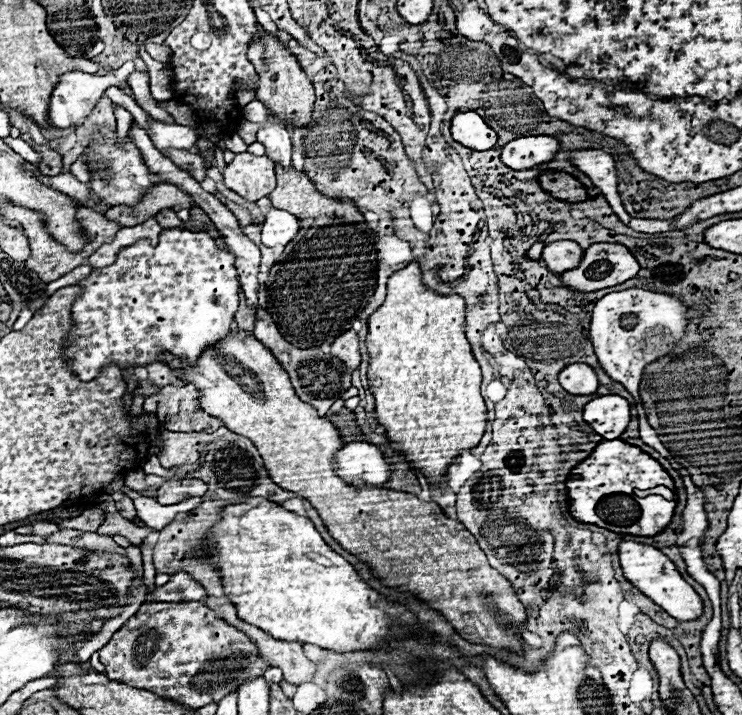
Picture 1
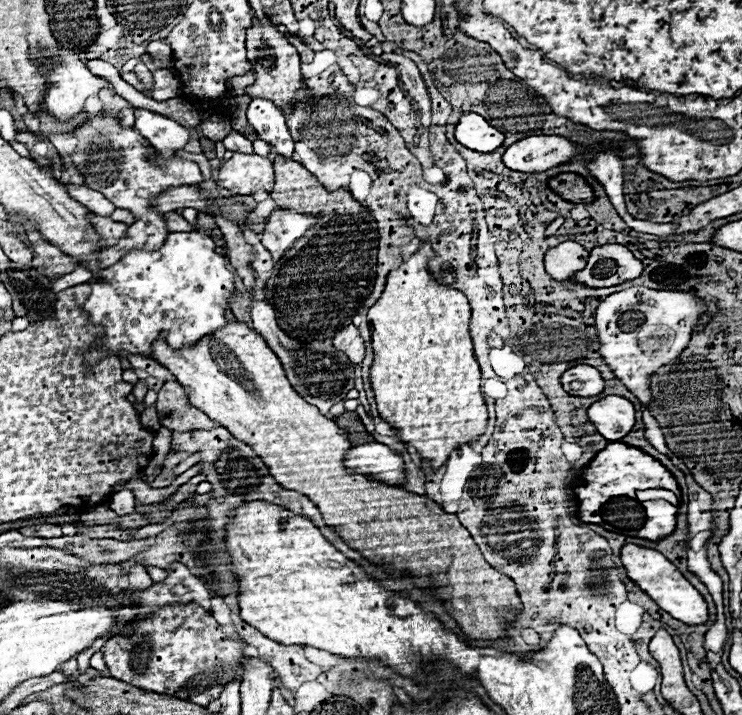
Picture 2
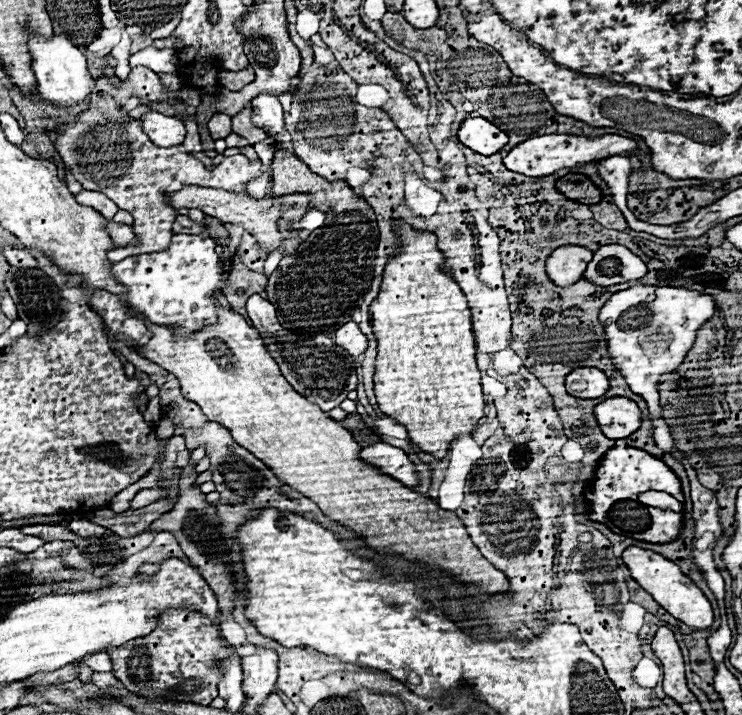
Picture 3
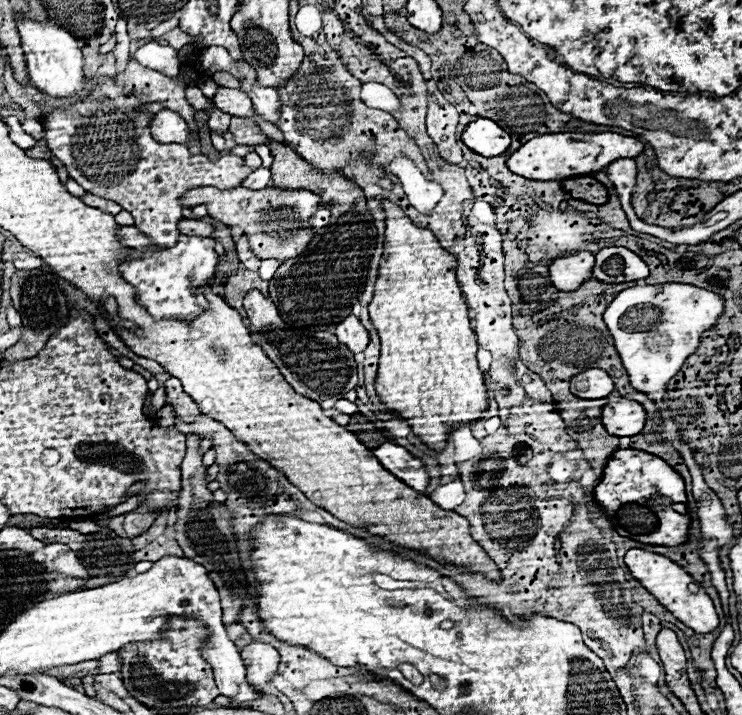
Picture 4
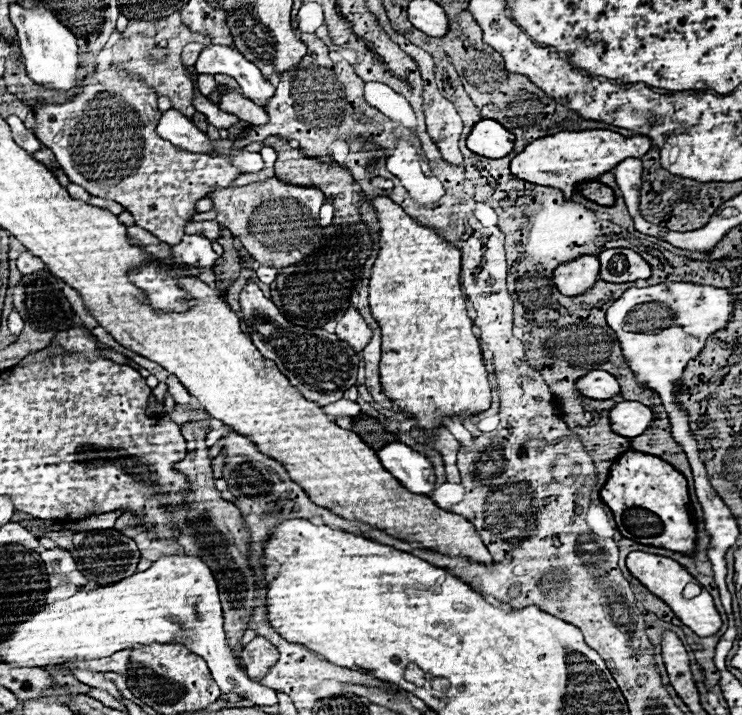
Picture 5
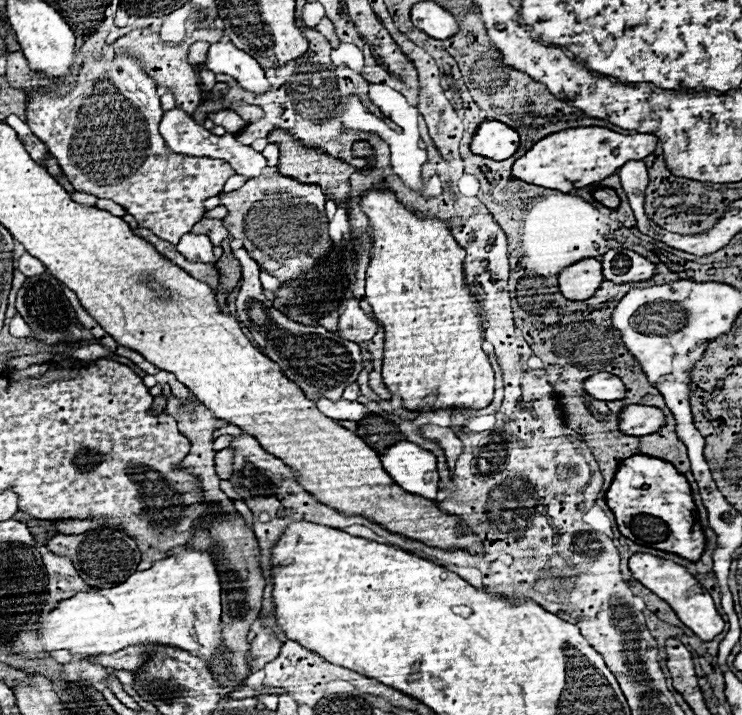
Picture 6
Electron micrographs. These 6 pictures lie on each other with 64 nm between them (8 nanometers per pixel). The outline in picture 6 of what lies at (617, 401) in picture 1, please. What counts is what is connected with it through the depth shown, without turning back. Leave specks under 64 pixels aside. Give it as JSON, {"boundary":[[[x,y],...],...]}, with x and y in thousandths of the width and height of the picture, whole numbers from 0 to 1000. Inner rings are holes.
{"boundary":[[[852,565],[836,576],[836,601],[846,610],[871,610],[887,604],[898,593],[898,582],[884,568]]]}

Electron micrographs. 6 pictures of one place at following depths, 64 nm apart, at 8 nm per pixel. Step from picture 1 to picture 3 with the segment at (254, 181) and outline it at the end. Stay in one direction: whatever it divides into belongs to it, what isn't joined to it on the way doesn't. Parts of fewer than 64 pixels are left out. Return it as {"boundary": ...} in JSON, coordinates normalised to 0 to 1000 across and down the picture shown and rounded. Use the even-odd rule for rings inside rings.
{"boundary":[[[143,131],[135,134],[119,154],[108,157],[100,171],[86,173],[75,187],[75,213],[111,257],[113,266],[129,266],[143,271],[159,291],[181,299],[181,324],[191,336],[183,344],[170,344],[148,352],[148,366],[167,364],[170,358],[216,352],[229,344],[235,330],[232,313],[240,294],[229,288],[229,277],[248,260],[286,260],[310,269],[332,266],[334,252],[353,241],[353,227],[337,227],[329,215],[302,221],[294,232],[280,238],[267,221],[253,215],[248,204],[213,207],[191,185],[191,168],[178,168],[159,143]]]}

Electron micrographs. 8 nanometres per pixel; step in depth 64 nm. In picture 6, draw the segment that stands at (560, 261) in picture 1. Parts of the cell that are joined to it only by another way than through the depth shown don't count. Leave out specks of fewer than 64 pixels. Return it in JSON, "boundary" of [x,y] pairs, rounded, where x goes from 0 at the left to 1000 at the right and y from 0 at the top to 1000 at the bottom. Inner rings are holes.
{"boundary":[[[803,361],[782,364],[779,369],[771,369],[768,375],[760,375],[752,386],[755,408],[765,420],[792,420],[792,417],[798,417],[811,394],[814,394],[811,369]]]}

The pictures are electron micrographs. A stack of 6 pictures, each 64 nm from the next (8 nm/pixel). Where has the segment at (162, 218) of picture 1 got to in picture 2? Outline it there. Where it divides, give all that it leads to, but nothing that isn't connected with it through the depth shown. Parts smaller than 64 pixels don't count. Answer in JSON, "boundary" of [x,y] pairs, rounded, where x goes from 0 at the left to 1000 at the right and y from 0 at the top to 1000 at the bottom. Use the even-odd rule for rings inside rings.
{"boundary":[[[224,297],[224,302],[229,302],[226,308],[226,319],[229,324],[261,324],[264,319],[259,313],[253,313],[240,297]]]}

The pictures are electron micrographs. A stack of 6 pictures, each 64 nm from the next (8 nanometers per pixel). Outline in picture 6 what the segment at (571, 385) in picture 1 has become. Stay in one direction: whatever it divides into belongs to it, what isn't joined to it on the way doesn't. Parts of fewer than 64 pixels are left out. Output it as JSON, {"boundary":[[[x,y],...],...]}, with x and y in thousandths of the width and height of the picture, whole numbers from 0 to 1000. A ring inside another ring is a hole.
{"boundary":[[[806,520],[801,526],[795,526],[787,534],[787,545],[803,557],[803,559],[814,559],[814,562],[825,562],[825,559],[838,559],[844,557],[844,540],[841,534],[819,520]]]}

